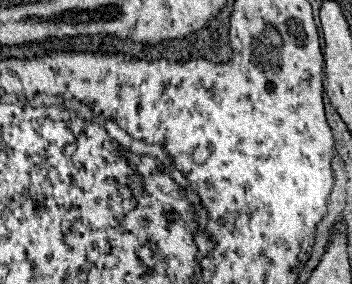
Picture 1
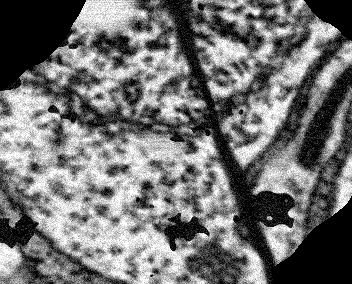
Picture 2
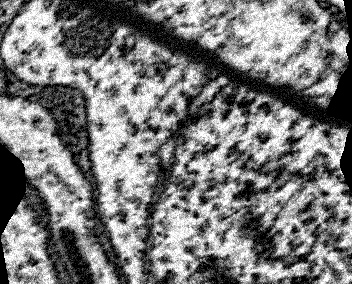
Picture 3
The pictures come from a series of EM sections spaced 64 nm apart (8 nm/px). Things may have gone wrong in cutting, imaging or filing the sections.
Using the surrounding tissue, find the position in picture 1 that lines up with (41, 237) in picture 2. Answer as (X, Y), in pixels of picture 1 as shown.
(336, 206)

